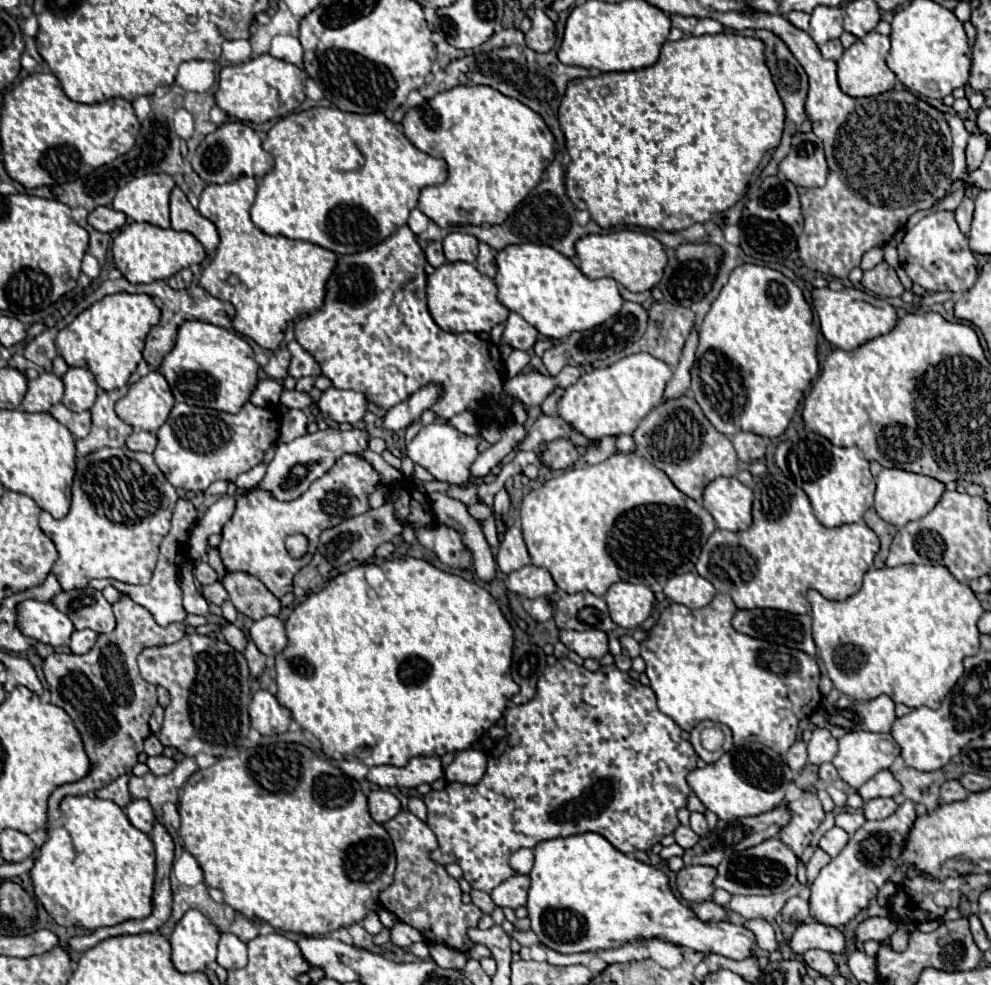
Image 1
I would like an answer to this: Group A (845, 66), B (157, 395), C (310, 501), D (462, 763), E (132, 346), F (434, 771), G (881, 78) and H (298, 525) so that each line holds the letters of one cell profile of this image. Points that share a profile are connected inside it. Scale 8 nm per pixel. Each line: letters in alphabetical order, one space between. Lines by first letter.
A G
B
C H
D
E
F

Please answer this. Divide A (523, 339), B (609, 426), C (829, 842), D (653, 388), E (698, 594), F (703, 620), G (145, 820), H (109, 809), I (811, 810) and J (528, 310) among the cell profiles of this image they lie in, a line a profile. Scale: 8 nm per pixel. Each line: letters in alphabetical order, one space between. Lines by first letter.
A
B D
C
E
F
G
H
I
J

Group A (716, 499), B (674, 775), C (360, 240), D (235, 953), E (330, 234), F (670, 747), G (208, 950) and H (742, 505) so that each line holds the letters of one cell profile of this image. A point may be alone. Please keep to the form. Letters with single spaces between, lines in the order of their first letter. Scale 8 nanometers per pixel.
A H
B F
C E
D
G

